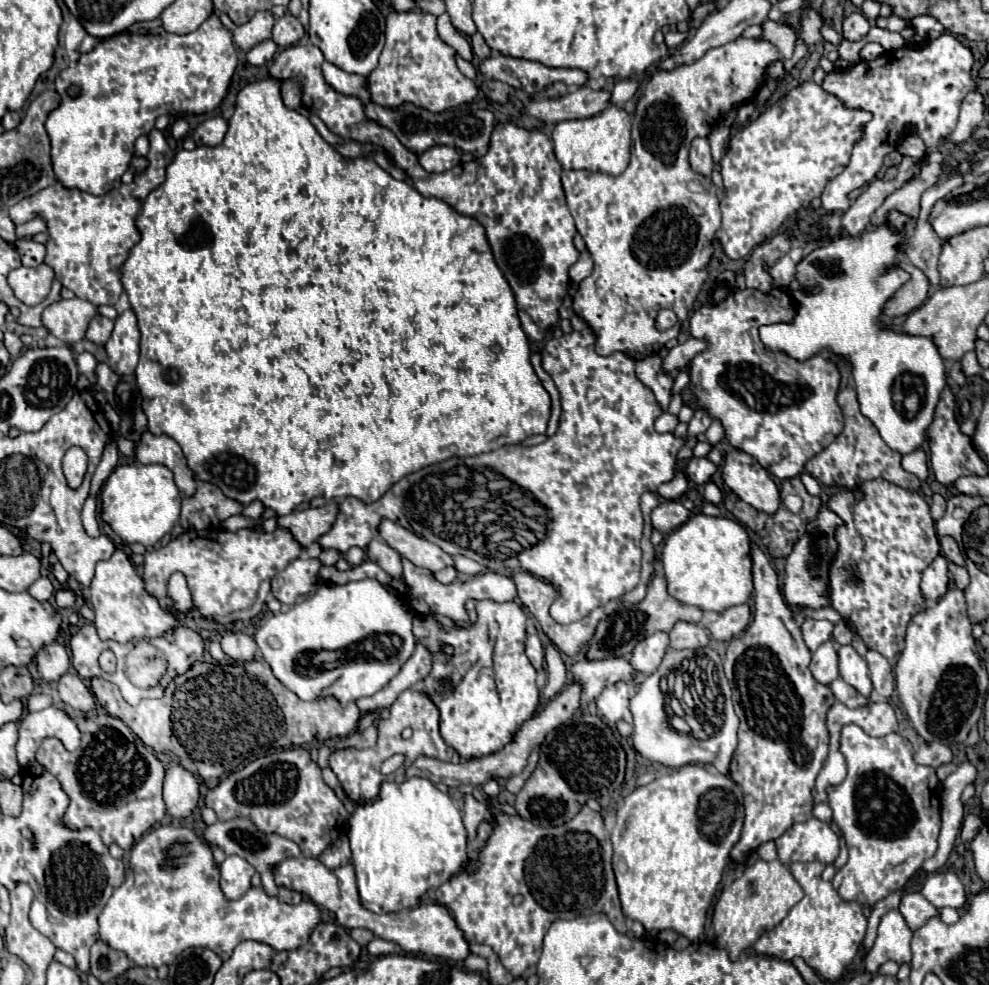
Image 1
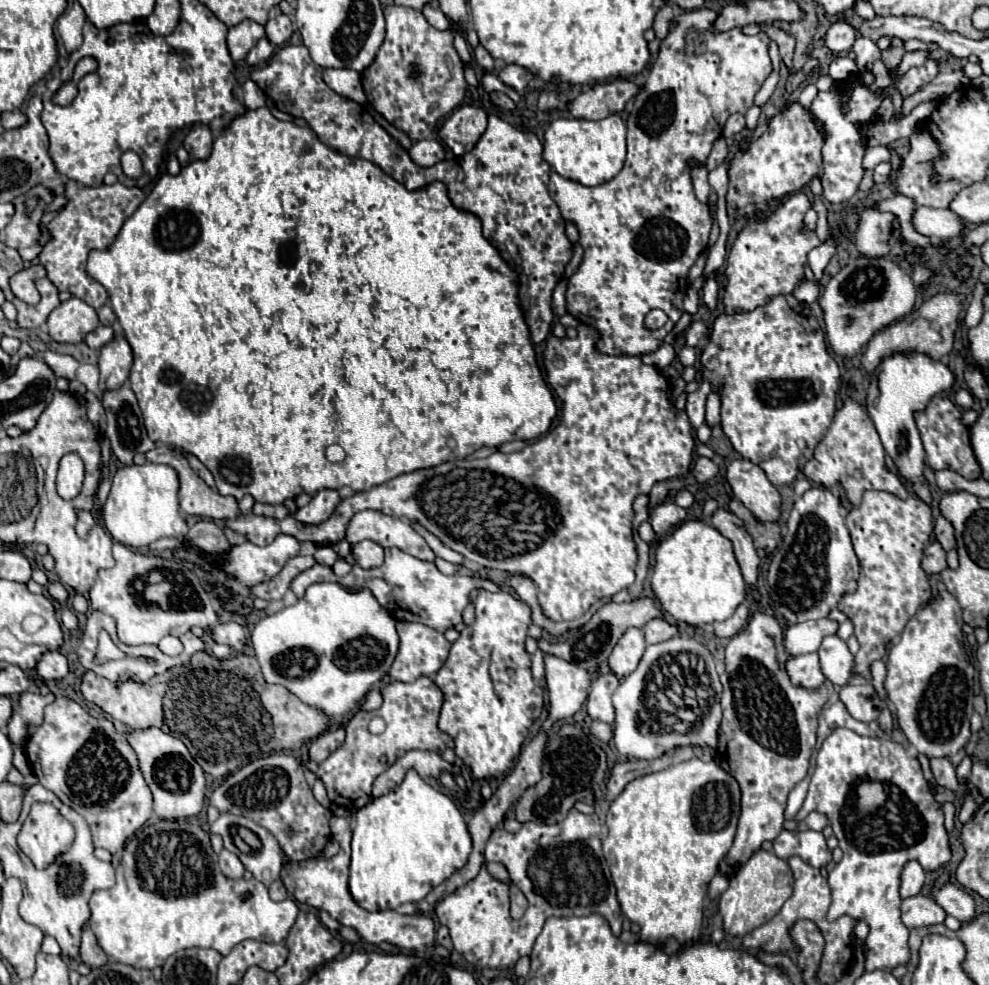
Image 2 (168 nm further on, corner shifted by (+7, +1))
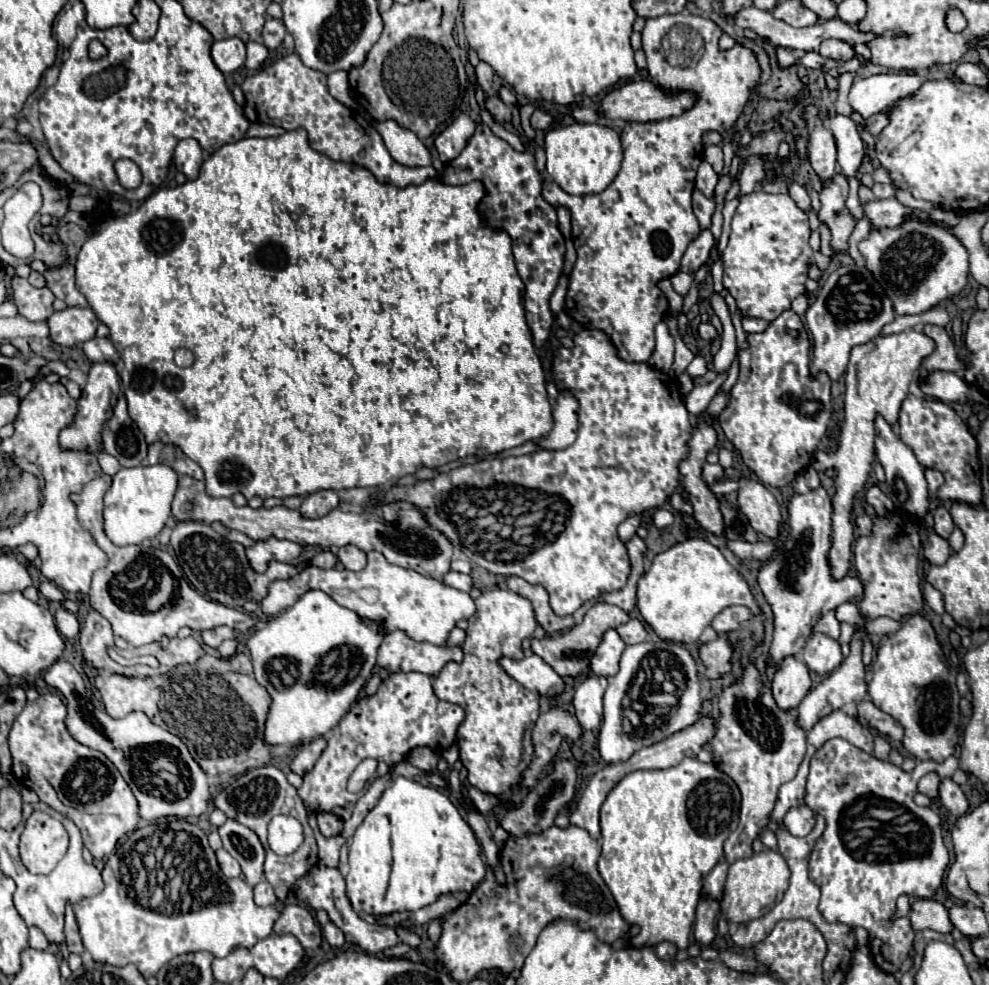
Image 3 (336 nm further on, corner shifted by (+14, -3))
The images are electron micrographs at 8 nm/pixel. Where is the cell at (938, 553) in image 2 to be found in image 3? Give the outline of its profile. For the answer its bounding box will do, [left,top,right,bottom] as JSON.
[924,531,950,565]

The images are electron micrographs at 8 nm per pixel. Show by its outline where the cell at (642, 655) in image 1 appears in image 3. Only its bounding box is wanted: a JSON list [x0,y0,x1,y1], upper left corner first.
[590,629,624,677]

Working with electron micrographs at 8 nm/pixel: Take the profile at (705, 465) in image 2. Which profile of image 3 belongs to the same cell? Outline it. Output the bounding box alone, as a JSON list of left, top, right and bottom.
[702,463,724,485]

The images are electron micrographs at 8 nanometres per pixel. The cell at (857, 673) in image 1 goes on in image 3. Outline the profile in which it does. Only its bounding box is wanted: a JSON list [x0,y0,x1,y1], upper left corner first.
[802,633,842,675]

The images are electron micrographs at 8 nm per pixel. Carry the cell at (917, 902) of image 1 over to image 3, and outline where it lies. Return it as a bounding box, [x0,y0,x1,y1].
[908,899,954,933]

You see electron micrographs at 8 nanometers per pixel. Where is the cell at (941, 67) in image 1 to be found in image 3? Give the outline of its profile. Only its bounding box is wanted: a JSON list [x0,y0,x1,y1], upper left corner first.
[804,107,836,181]

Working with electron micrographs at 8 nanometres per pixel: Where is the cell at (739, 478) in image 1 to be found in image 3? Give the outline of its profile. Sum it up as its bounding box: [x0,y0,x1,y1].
[738,479,780,539]

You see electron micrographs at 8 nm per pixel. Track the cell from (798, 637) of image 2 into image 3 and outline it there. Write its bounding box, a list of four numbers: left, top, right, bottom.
[814,611,840,639]

